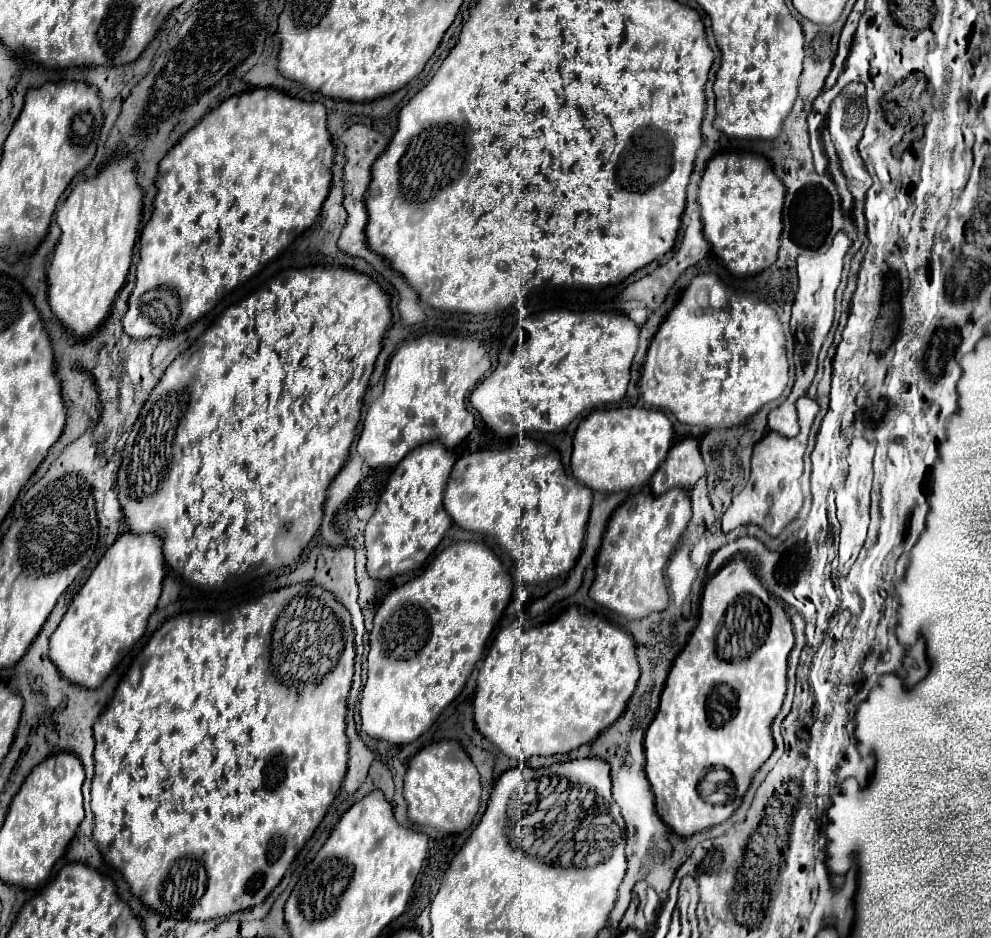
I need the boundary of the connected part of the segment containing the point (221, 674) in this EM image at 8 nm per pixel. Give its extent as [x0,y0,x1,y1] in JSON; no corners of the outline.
[91,583,355,921]

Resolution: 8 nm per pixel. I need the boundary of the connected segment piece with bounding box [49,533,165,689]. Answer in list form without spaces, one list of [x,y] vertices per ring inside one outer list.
[[[123,533],[101,557],[93,573],[89,575],[87,583],[77,591],[73,597],[63,621],[59,623],[57,631],[51,635],[51,649],[49,657],[61,675],[81,687],[95,689],[99,687],[111,669],[127,655],[127,651],[143,637],[147,629],[147,619],[155,611],[157,599],[161,595],[161,585],[165,577],[165,561],[161,553],[161,541],[153,535],[133,535]]]

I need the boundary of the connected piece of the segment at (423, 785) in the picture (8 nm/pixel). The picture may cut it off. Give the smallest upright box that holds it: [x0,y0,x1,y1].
[403,741,481,833]

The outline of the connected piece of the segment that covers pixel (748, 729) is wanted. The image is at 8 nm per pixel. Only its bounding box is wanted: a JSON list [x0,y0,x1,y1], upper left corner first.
[645,561,793,837]

